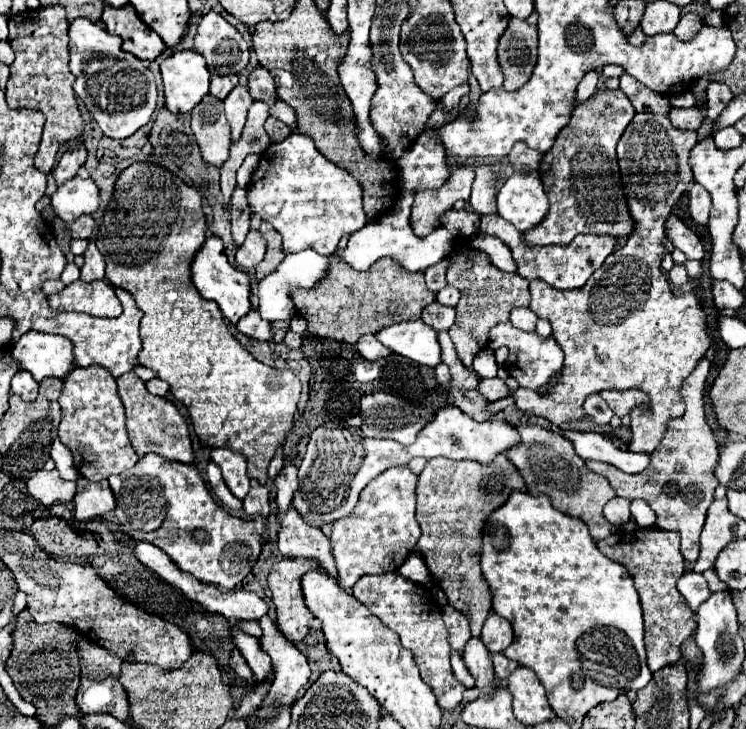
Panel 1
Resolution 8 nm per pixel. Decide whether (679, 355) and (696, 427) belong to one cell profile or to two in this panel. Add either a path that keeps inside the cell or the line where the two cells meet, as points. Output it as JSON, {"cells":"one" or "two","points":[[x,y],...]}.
{"cells":"two","points":[[660,443],[664,438],[668,421],[681,417],[684,414],[685,405],[680,397],[680,389],[684,379],[692,373],[699,360],[706,356]]}

